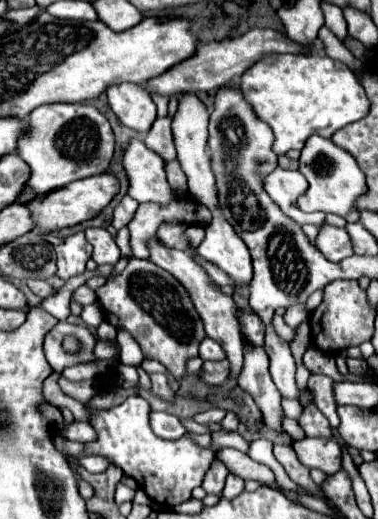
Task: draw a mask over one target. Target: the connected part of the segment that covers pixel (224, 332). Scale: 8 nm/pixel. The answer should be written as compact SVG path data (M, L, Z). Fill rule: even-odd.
M150 237L146 245L148 245L148 251L150 251L150 259L152 259L158 267L170 271L176 279L180 279L182 285L190 291L190 295L192 295L192 299L194 299L194 307L196 307L200 319L204 321L206 335L208 335L210 339L214 339L216 343L220 343L220 345L224 347L224 351L228 353L228 361L230 361L232 367L234 367L234 381L236 381L238 371L242 369L242 343L240 343L238 321L234 319L234 299L228 297L228 295L224 295L224 293L220 293L216 287L212 287L214 281L212 281L212 279L206 275L206 271L192 259L190 253L180 251L180 249L170 249L170 247L162 245L162 241L160 241L158 237Z

